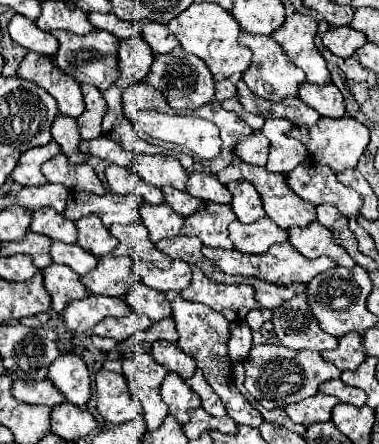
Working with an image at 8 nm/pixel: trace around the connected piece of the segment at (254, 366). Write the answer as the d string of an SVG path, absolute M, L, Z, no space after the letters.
M253 345L249 357L243 361L245 365L245 389L265 407L277 409L287 407L291 403L299 403L307 397L313 397L319 391L319 385L331 379L339 379L341 371L323 361L319 351L291 351L281 345Z

